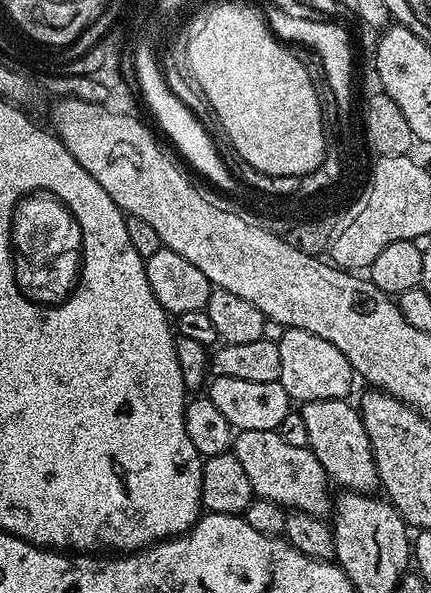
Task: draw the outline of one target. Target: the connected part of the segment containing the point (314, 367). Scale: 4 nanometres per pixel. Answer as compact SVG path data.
M284 328L279 342L281 351L281 375L279 382L285 387L292 402L324 401L350 398L351 384L357 381L357 374L351 368L349 359L329 343L329 339L321 339L321 335L313 335L313 331Z

